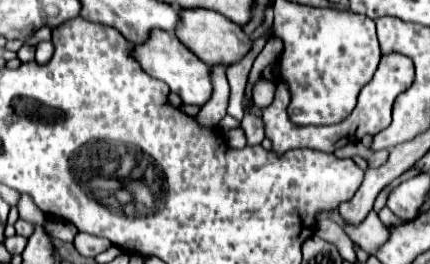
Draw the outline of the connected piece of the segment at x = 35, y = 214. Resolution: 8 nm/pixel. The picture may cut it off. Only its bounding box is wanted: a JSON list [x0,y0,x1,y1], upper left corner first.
[17,195,45,227]

